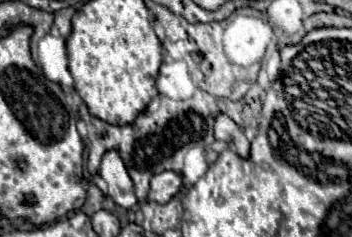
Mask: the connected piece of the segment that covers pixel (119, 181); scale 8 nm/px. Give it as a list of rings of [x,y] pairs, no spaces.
[[[108,151],[102,157],[102,165],[98,173],[106,181],[108,195],[116,205],[120,205],[122,209],[132,209],[138,203],[134,195],[134,183],[116,151]]]

